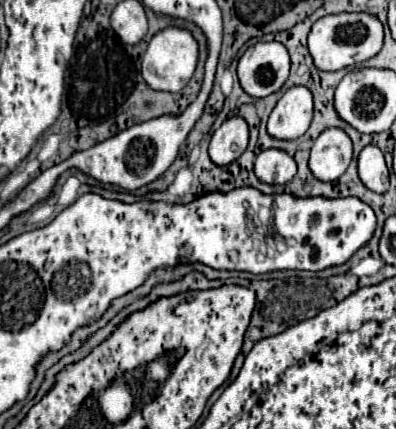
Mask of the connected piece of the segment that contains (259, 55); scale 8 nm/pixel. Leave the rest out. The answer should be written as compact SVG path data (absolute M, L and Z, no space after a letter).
M259 42L239 58L239 84L249 96L265 98L285 84L289 66L289 52L281 42Z

